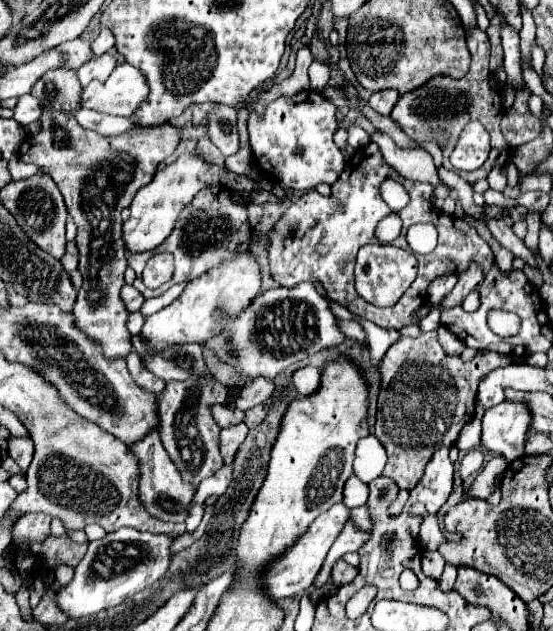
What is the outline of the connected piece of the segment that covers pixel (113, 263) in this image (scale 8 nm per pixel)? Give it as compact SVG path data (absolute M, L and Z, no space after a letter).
M67 68L45 72L35 88L31 88L31 94L43 104L41 132L25 138L19 156L57 182L77 226L75 242L79 248L83 286L79 288L73 306L75 324L91 340L103 346L107 358L127 356L131 350L131 334L127 330L129 312L119 298L119 290L125 284L123 272L127 268L125 246L121 240L121 210L131 204L139 188L153 180L157 166L177 150L181 130L171 124L159 128L137 128L119 136L101 136L93 130L85 130L69 114L79 108L81 84L77 72Z

